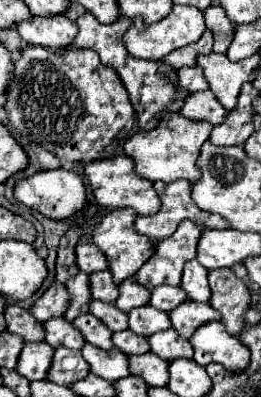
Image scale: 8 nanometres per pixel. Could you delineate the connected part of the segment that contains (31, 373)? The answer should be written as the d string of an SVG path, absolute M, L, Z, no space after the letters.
M25 343L23 351L21 351L21 357L19 357L17 371L23 377L27 377L29 381L45 379L47 369L51 367L53 353L55 353L55 349L47 343Z

